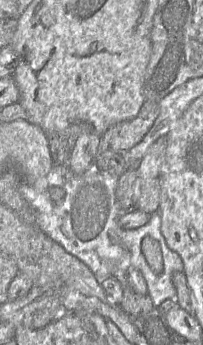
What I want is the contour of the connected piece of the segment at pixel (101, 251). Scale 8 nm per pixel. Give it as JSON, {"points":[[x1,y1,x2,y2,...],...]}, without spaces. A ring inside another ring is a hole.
{"points":[[66,164,53,165,46,176,39,178,32,185,21,182,18,190,21,196,34,208,36,212,36,226,53,241,60,244,68,253,82,261,98,280,114,277,116,271,124,271,129,267,133,267,142,273,154,307,158,307,167,299,176,301,177,292,172,282,172,274,174,272,184,271,183,261,178,253,167,246,161,233,161,216,158,211,153,212,150,215,150,220,141,227,123,229,119,225,118,220,123,210,119,206,115,195,118,179,119,177,117,175,100,170,96,165,80,175,72,172],[51,188,61,188,64,191,63,198,58,201,53,201,50,197],[145,236,150,236,159,243,164,264,164,270,160,274,156,274,151,270,142,253,141,242]]}

